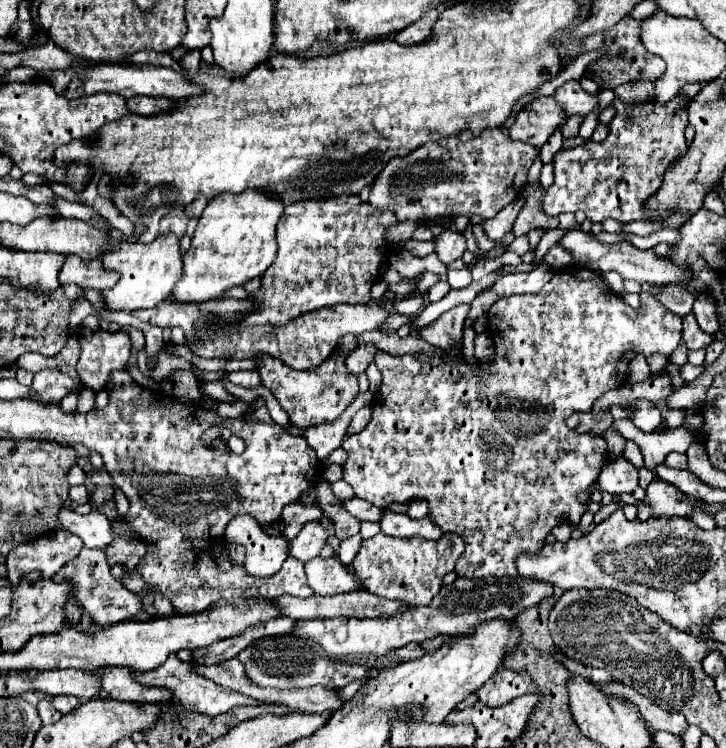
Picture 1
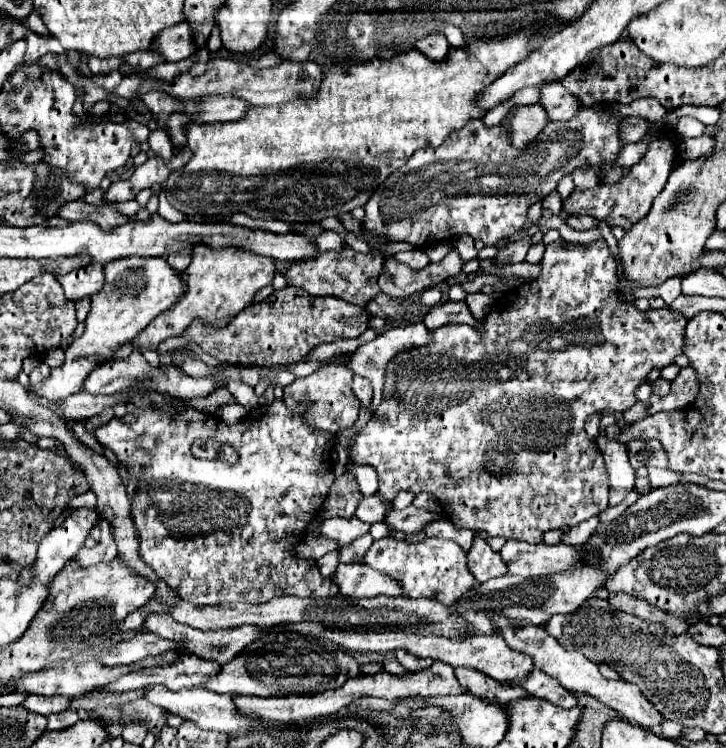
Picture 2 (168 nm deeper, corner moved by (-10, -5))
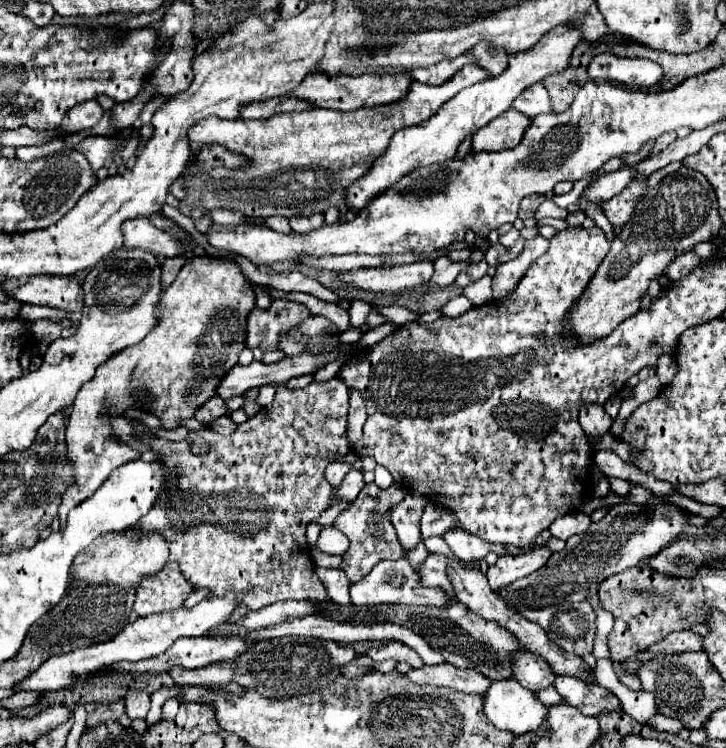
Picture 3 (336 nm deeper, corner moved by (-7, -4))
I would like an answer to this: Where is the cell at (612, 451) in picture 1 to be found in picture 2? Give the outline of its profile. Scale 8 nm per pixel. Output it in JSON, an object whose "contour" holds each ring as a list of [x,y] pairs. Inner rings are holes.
{"contour":[[[596,412],[595,414],[592,414],[589,416],[585,423],[585,430],[588,435],[588,438],[595,441],[597,436],[600,434],[600,419],[602,417],[600,416],[599,412]]]}

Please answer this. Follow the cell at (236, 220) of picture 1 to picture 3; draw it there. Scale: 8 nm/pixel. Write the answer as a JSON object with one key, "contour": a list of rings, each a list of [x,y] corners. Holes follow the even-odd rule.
{"contour":[[[190,257],[176,281],[164,289],[160,299],[160,323],[152,329],[152,335],[146,335],[136,347],[128,347],[128,351],[120,351],[102,363],[96,369],[96,375],[80,389],[76,401],[70,409],[70,419],[66,427],[66,443],[68,443],[68,461],[74,465],[74,487],[68,487],[62,495],[62,505],[58,509],[62,527],[68,511],[76,507],[76,503],[88,499],[106,477],[120,465],[134,461],[140,457],[138,451],[132,451],[124,443],[110,439],[110,425],[96,423],[96,415],[120,415],[124,409],[136,407],[136,399],[132,397],[134,389],[146,389],[152,393],[152,401],[146,403],[150,413],[158,415],[166,429],[174,429],[180,419],[194,417],[194,411],[204,405],[216,389],[216,379],[230,371],[238,363],[238,353],[244,349],[244,323],[248,311],[256,305],[254,285],[242,273],[238,263],[230,257]]]}

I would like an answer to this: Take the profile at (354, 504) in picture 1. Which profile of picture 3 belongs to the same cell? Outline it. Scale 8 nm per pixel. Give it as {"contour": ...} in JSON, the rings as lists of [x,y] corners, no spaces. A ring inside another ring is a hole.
{"contour":[[[428,503],[424,507],[420,525],[422,525],[420,527],[422,539],[428,539],[432,535],[444,535],[444,531],[448,527],[454,527],[456,525],[456,519],[452,519],[452,513],[446,507],[436,505],[436,503]]]}

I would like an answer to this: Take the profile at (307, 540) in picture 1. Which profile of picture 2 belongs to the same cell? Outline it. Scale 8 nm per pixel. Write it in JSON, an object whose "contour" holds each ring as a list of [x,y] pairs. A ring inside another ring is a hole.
{"contour":[[[329,518],[321,524],[321,534],[339,542],[339,546],[349,546],[353,540],[369,532],[369,524],[357,518]]]}

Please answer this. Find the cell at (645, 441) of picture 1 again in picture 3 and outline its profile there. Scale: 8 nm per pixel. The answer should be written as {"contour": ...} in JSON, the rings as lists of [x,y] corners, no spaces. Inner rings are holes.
{"contour":[[[654,497],[644,505],[614,505],[610,513],[602,521],[592,523],[586,533],[570,537],[566,547],[554,553],[540,571],[498,589],[496,595],[514,609],[542,609],[548,605],[588,601],[594,611],[598,611],[598,585],[610,575],[622,573],[628,567],[636,567],[644,559],[656,555],[656,551],[672,543],[684,531],[684,527],[688,527],[688,519],[692,515],[694,513],[680,509],[664,497]]]}

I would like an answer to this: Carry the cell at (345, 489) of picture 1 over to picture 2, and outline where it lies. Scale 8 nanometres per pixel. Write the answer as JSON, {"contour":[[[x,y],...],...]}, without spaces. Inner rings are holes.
{"contour":[[[377,492],[377,494],[369,496],[369,498],[363,498],[363,502],[359,504],[355,516],[357,516],[359,520],[367,522],[367,524],[375,524],[375,522],[383,522],[385,516],[387,516],[387,512],[389,512],[391,508],[393,508],[393,504],[381,500],[381,496],[379,496],[379,492]]]}

